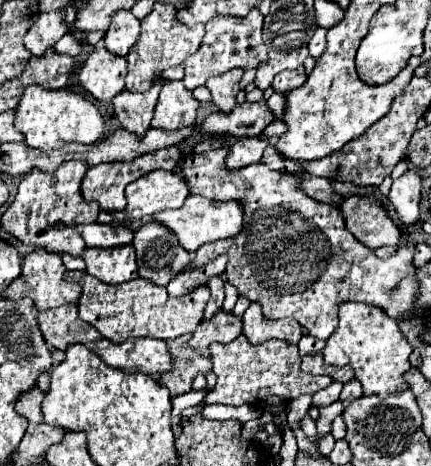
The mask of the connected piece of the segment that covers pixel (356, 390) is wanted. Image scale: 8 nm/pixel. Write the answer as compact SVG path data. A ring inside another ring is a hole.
M352 379L350 383L344 385L344 389L342 389L342 393L340 393L340 401L342 401L342 405L346 407L346 405L350 405L354 399L358 399L360 395L362 395L362 385L360 385L356 379Z

